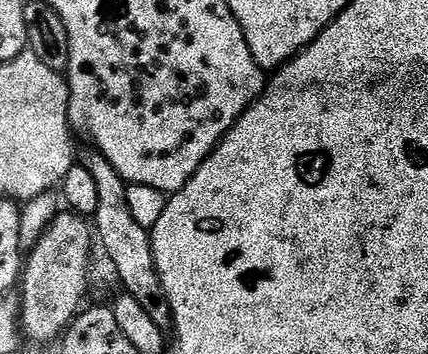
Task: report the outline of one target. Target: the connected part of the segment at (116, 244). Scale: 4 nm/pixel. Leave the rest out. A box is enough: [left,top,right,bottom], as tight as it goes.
[76,146,174,330]

